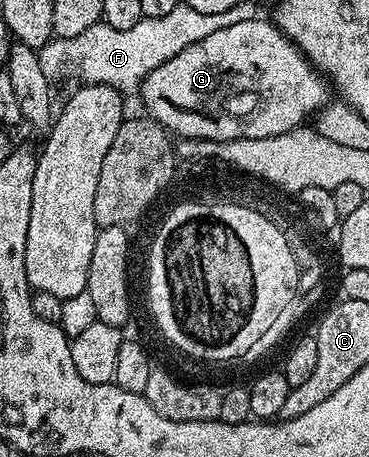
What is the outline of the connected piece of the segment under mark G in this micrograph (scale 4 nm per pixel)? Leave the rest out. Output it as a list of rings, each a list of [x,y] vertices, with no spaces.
[[[259,17],[248,21],[236,21],[236,25],[228,25],[228,29],[216,29],[216,33],[204,37],[204,41],[196,41],[196,45],[188,45],[188,49],[184,49],[184,53],[176,53],[176,57],[172,57],[164,65],[152,69],[152,73],[148,73],[148,77],[142,80],[140,96],[142,95],[142,103],[146,106],[145,114],[149,118],[155,119],[161,127],[165,127],[167,132],[183,139],[228,140],[276,137],[280,133],[288,133],[296,127],[303,126],[309,115],[309,119],[317,116],[327,106],[326,87],[328,91],[327,80],[308,62],[295,43],[269,18]]]

